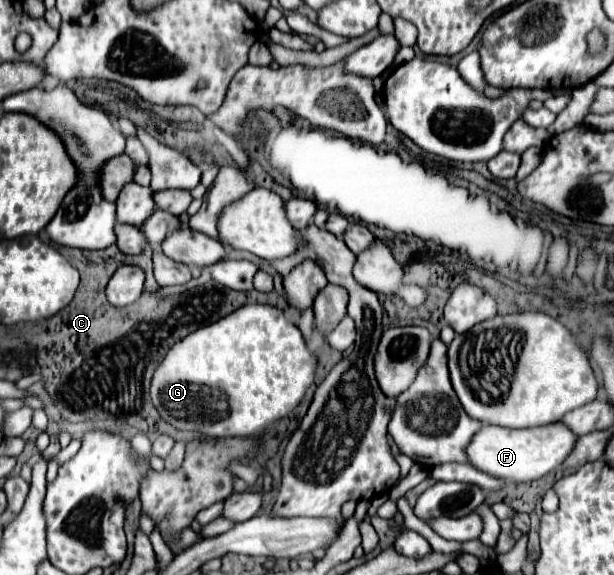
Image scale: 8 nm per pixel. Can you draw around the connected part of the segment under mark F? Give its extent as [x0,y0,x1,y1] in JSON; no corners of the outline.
[468,423,576,481]

